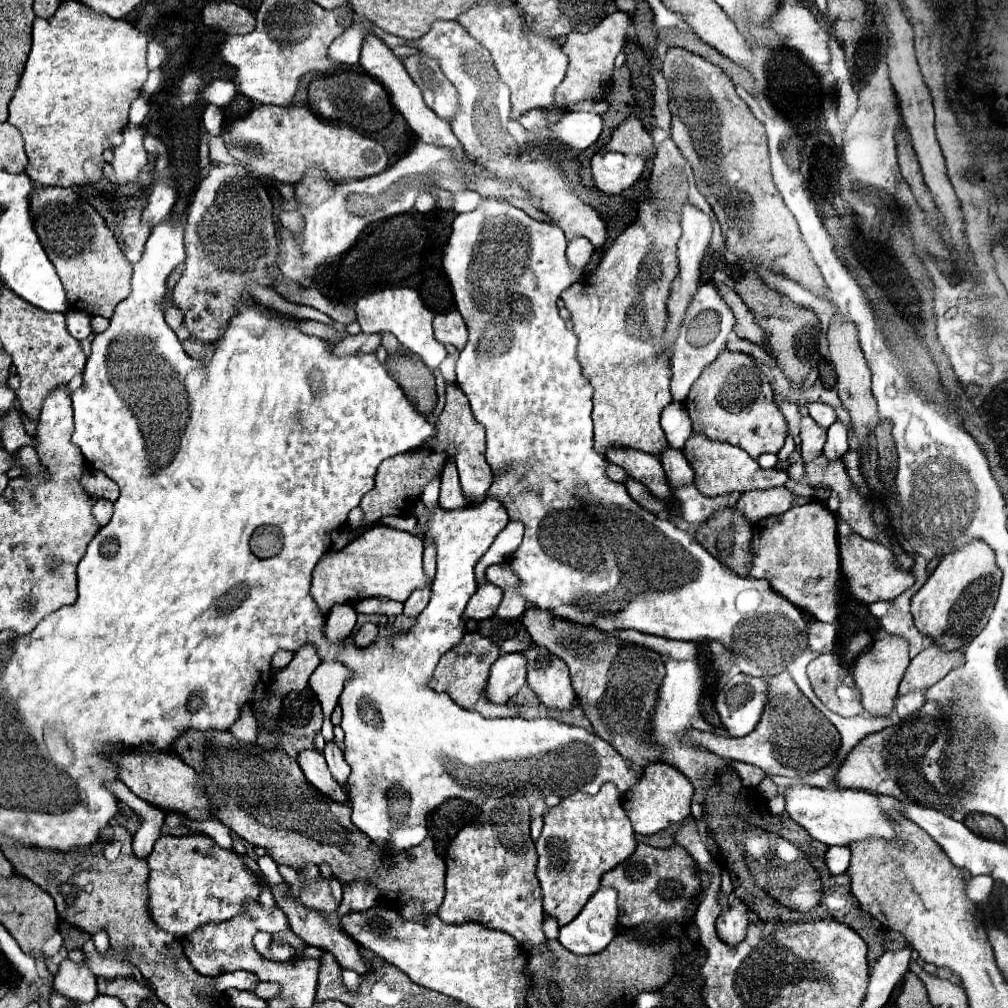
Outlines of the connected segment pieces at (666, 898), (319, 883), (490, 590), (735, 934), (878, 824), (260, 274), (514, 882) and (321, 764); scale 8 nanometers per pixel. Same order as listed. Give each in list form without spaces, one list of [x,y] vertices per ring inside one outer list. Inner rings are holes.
[[[638,844],[636,852],[626,862],[602,876],[602,886],[618,890],[618,922],[626,928],[638,928],[644,924],[660,926],[670,922],[692,922],[692,902],[700,892],[700,878],[696,862],[682,846],[662,850]]]
[[[318,876],[314,880],[308,880],[304,886],[304,892],[298,896],[301,904],[310,910],[318,910],[318,912],[336,912],[336,902],[332,898],[328,880]]]
[[[484,580],[476,594],[470,598],[466,610],[464,610],[464,620],[486,620],[492,618],[494,612],[498,610],[498,604],[502,602],[502,590],[494,586],[492,582]]]
[[[732,900],[728,908],[722,910],[720,918],[716,920],[718,936],[722,942],[728,942],[730,946],[738,944],[740,938],[746,936],[746,928],[750,924],[750,906],[744,900]]]
[[[790,786],[784,790],[786,796],[786,812],[798,822],[802,828],[810,832],[812,838],[828,844],[828,846],[848,846],[850,842],[868,840],[868,838],[884,838],[894,840],[896,832],[890,816],[880,808],[878,796],[866,790],[838,790],[830,788],[812,788],[812,786]]]
[[[218,164],[202,180],[188,210],[184,244],[186,262],[184,272],[174,288],[174,302],[184,312],[184,324],[190,330],[190,336],[204,344],[220,338],[222,330],[238,310],[236,304],[248,296],[244,294],[246,282],[268,284],[284,294],[290,302],[312,306],[342,326],[356,320],[352,306],[328,300],[318,288],[298,290],[298,286],[276,274],[278,242],[272,220],[272,202],[264,182],[242,166]]]
[[[506,796],[490,798],[482,806],[480,824],[464,826],[456,838],[450,842],[446,852],[446,898],[438,910],[438,916],[448,924],[478,922],[486,928],[502,930],[518,940],[518,944],[528,950],[546,946],[546,936],[542,930],[544,908],[540,898],[540,882],[536,878],[536,850],[534,840],[530,838],[530,806],[526,798]]]
[[[302,750],[300,756],[298,756],[298,764],[300,764],[306,780],[316,790],[326,794],[334,802],[340,802],[340,804],[348,802],[346,790],[332,778],[332,774],[328,770],[328,764],[318,750]]]

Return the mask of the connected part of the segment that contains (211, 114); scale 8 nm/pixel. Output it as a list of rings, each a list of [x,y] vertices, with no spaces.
[[[208,104],[204,110],[204,127],[214,136],[220,136],[224,130],[225,114],[222,108],[213,104]]]

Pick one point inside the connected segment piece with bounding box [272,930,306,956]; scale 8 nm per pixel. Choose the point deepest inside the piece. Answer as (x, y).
(288, 936)

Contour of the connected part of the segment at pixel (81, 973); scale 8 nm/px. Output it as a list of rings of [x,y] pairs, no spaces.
[[[68,958],[60,964],[54,990],[74,1002],[92,1002],[98,996],[96,976],[84,964],[76,964]]]

